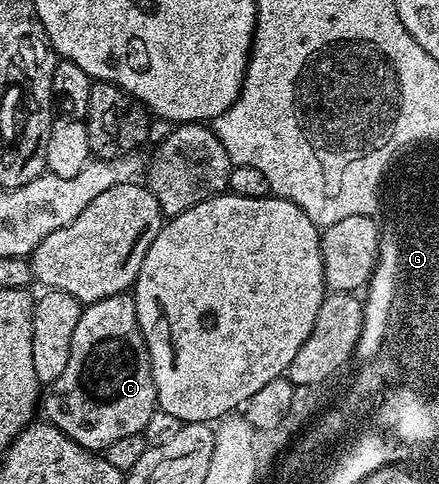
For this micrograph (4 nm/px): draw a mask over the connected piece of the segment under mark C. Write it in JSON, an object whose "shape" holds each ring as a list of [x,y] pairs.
{"shape":[[[118,293],[109,299],[101,299],[100,301],[90,302],[84,308],[81,319],[77,319],[77,327],[73,330],[73,343],[69,347],[69,363],[65,367],[65,371],[61,371],[61,379],[57,379],[49,387],[48,395],[45,397],[45,409],[47,405],[46,420],[52,425],[56,425],[61,432],[69,435],[69,439],[73,439],[77,443],[81,443],[81,447],[93,449],[96,451],[105,451],[109,447],[109,443],[114,443],[117,439],[122,439],[125,435],[137,435],[143,432],[145,423],[149,423],[149,415],[153,415],[157,408],[157,391],[153,383],[153,367],[149,363],[149,351],[147,344],[141,333],[141,327],[138,323],[137,311],[135,310],[135,298],[127,293]]]}

